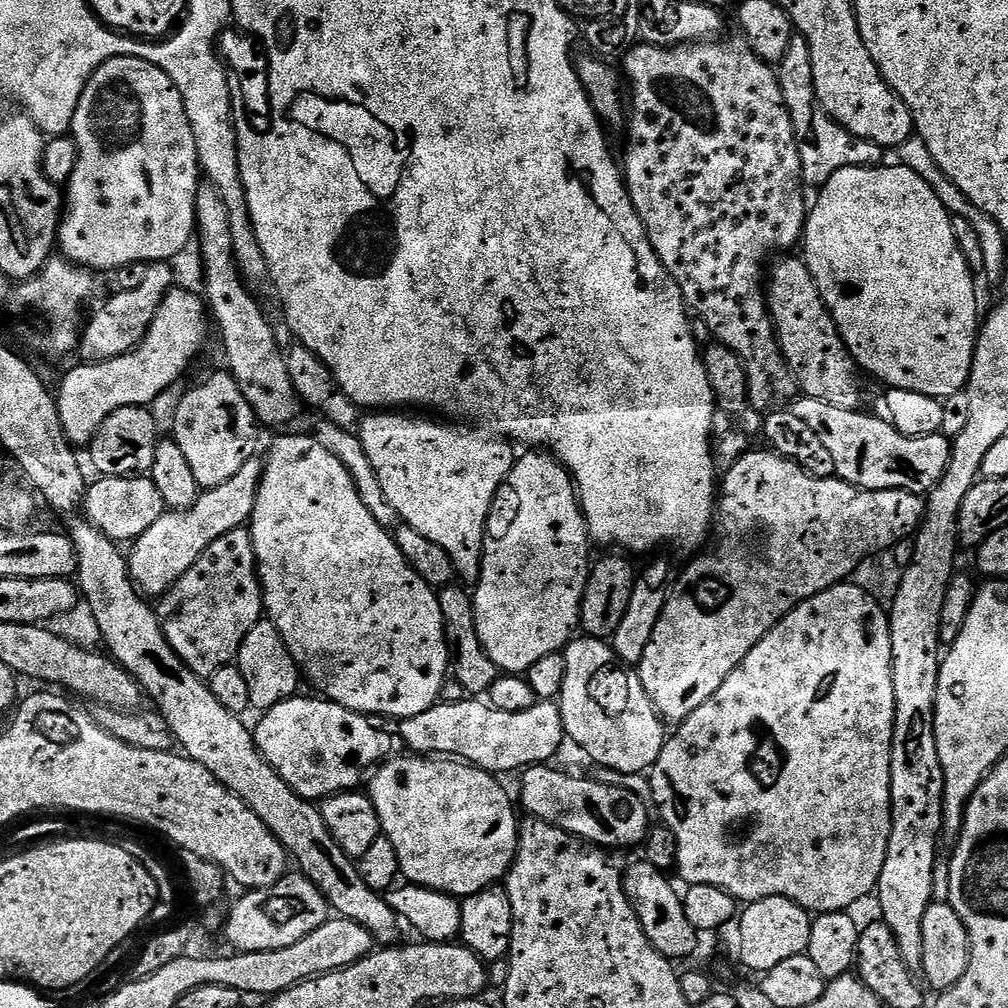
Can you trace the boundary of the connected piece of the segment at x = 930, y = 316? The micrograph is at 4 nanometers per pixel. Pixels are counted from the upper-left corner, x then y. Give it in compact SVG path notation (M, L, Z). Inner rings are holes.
M903 166L884 167L843 168L824 183L824 187L819 189L817 196L820 197L817 198L816 205L811 205L804 222L802 259L818 286L820 297L832 315L832 321L836 324L844 345L865 373L868 371L870 375L877 376L889 389L901 388L937 398L958 394L967 389L970 366L976 349L976 334L982 323L982 311L980 312L980 304L976 301L976 284L972 281L975 280L974 273L968 269L966 258L962 258L962 250L958 250L958 242L952 229L952 216L948 207L938 200L938 194L934 194L934 190L912 169Z

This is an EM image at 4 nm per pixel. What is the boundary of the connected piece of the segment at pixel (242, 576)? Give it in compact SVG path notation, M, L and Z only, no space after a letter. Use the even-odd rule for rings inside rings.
M247 527L230 530L230 534L222 534L202 550L198 562L174 582L174 586L159 597L154 611L160 618L160 628L166 634L166 642L178 654L184 665L195 676L207 678L222 666L233 663L240 653L242 642L250 630L265 615L264 590L260 587L260 573L256 570L256 555L252 546L252 533Z

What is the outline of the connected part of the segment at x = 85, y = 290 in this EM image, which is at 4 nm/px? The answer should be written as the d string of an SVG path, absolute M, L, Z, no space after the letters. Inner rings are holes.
M52 258L44 268L28 280L21 280L9 291L6 311L12 319L12 336L21 344L19 347L25 353L33 352L44 360L60 360L77 351L80 346L80 333L82 331L82 316L80 320L80 307L92 296L92 276L89 269L73 264L71 260Z

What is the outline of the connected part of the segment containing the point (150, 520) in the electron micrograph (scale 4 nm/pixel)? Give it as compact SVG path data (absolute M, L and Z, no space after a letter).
M147 475L143 476L100 476L87 485L82 505L83 515L106 538L117 542L137 540L165 512L158 486Z

